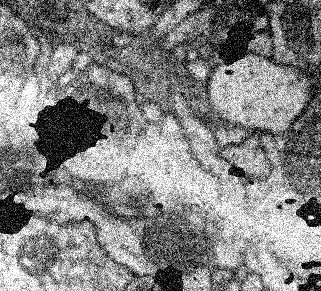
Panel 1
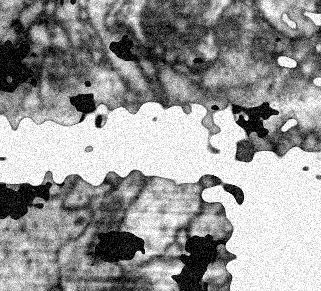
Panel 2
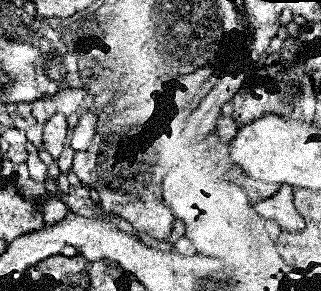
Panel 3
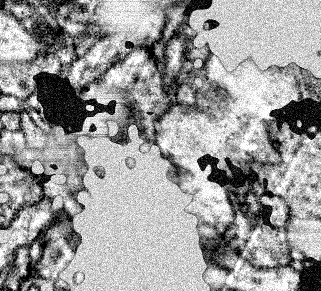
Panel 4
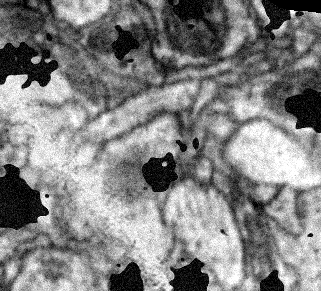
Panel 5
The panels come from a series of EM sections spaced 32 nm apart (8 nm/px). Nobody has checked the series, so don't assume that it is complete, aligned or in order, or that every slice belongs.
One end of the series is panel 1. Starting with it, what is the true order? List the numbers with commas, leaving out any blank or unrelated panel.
1, 3, 2, 4, 5

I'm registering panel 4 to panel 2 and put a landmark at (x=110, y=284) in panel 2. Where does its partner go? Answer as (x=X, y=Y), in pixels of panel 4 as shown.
(x=239, y=242)

